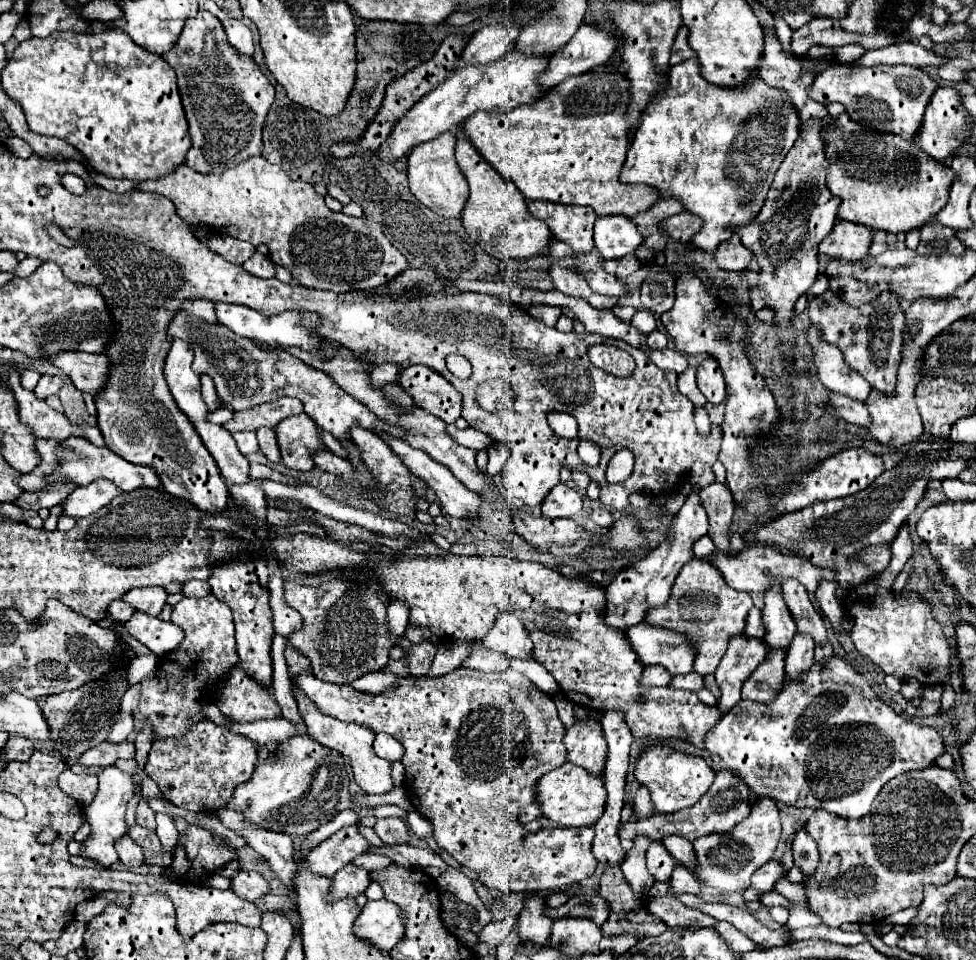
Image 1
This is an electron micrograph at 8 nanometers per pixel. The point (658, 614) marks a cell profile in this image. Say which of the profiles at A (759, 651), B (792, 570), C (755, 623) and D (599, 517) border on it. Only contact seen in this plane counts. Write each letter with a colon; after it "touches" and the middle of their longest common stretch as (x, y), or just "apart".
A: touches (726, 651)
B: touches (724, 579)
C: touches (746, 618)
D: apart

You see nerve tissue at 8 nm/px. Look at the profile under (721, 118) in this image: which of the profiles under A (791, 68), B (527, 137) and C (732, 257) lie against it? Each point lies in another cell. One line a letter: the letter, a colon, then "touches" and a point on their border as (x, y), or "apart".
A: touches (785, 98)
B: touches (634, 183)
C: touches (723, 242)

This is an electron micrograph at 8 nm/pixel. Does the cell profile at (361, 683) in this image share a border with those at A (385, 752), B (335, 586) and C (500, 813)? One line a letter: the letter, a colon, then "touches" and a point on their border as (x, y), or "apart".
A: apart
B: touches (366, 674)
C: touches (372, 692)

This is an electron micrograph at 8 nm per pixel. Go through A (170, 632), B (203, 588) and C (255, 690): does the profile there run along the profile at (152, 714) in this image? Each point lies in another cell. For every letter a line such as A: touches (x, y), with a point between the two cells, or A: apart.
A: touches (180, 642)
B: touches (198, 597)
C: touches (221, 682)

